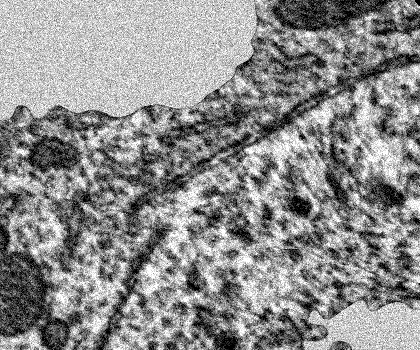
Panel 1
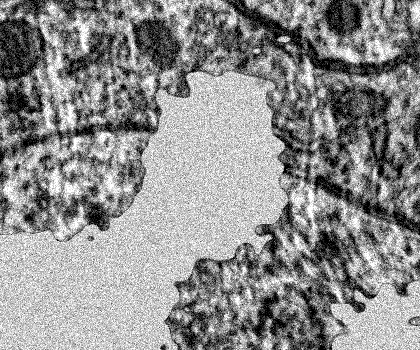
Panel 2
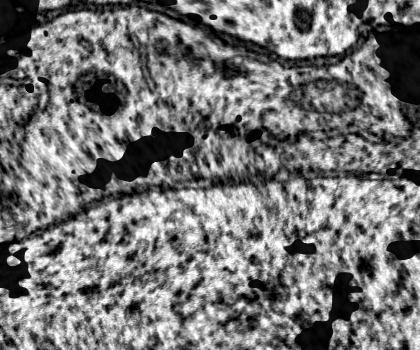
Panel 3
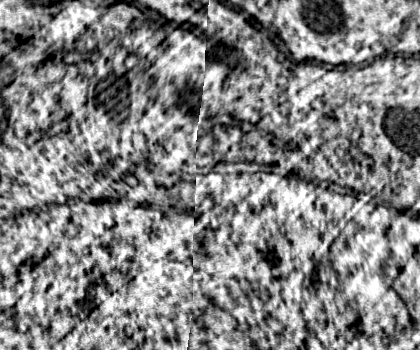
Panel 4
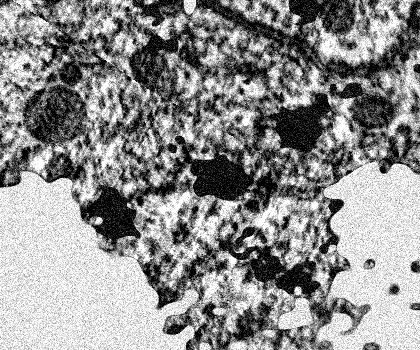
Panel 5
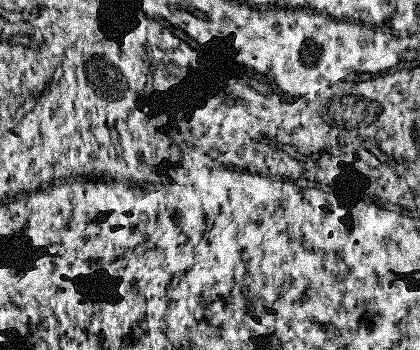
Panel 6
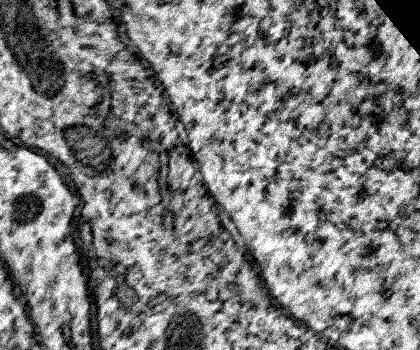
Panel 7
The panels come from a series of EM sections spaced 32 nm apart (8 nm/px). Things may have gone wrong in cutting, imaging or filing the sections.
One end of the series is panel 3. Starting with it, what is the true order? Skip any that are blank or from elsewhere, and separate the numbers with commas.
3, 6, 7, 2, 5, 1, 4

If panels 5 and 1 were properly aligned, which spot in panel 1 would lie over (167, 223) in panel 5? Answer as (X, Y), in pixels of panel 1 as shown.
(174, 280)

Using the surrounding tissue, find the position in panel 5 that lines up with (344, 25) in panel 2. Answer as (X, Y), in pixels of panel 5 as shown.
(338, 23)

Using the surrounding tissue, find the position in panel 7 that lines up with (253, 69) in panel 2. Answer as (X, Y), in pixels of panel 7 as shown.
(129, 256)

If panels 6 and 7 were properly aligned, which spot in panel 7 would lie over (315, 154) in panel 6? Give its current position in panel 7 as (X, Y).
(152, 148)

